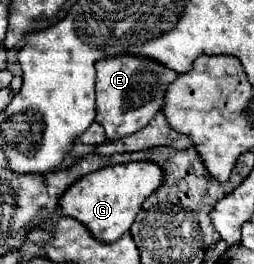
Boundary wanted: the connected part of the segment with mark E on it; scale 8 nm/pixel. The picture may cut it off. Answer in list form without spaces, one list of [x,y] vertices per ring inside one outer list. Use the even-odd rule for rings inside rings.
[[[115,56],[105,62],[97,62],[97,118],[105,128],[107,140],[125,138],[139,128],[145,128],[151,118],[161,110],[165,88],[177,78],[177,74],[155,60],[137,56]]]

